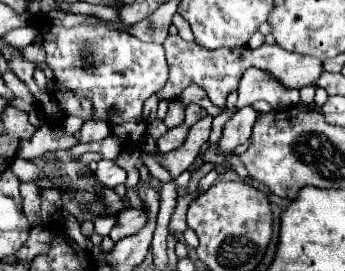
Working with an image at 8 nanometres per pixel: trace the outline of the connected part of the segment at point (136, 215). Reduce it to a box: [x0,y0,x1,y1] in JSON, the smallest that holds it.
[110,209,146,241]

